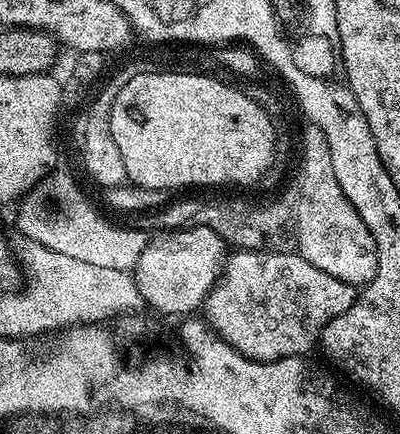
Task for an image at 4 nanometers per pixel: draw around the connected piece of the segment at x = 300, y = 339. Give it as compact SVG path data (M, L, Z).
M236 249L227 256L216 284L204 299L202 318L221 341L230 344L247 359L273 363L288 355L307 356L307 351L315 343L317 346L321 342L326 325L334 321L334 317L346 313L350 305L354 305L357 294L357 288L353 284L338 281L338 277L330 277L330 273L322 273L322 269L310 265L310 261L306 261L298 253Z

